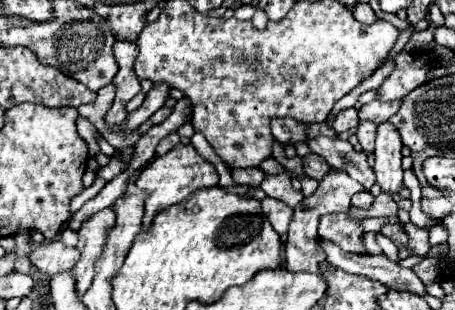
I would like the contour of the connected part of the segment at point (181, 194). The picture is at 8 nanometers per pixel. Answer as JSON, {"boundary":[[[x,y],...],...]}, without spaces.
{"boundary":[[[180,143],[174,149],[170,149],[164,157],[156,157],[142,171],[136,185],[150,193],[146,199],[146,213],[144,213],[144,223],[142,223],[142,229],[150,229],[152,219],[160,209],[166,209],[174,203],[180,203],[182,199],[186,199],[190,193],[194,193],[198,189],[218,185],[218,171],[210,161],[206,161],[202,155],[198,155],[198,151],[192,147],[192,143],[188,143],[188,145]]]}

